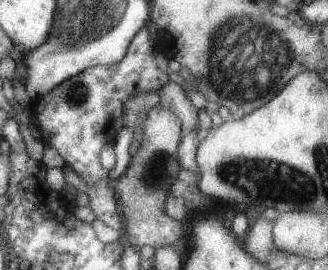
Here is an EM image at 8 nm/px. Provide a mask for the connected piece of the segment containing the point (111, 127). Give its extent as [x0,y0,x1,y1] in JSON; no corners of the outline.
[33,27,171,231]

